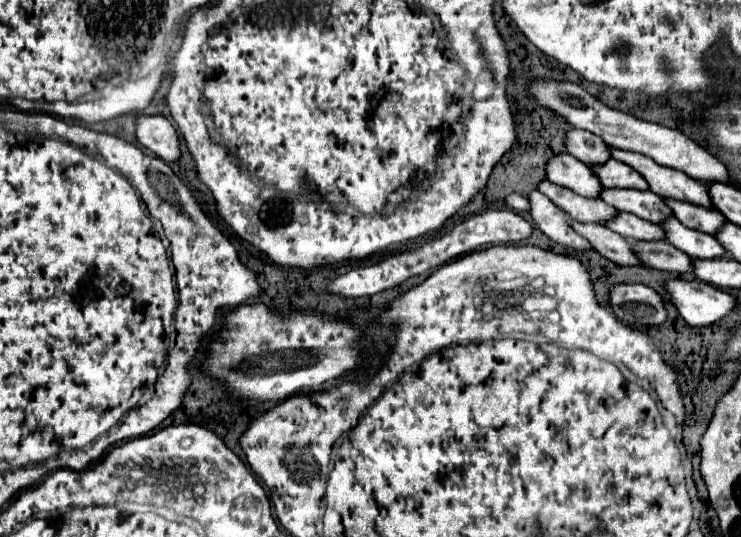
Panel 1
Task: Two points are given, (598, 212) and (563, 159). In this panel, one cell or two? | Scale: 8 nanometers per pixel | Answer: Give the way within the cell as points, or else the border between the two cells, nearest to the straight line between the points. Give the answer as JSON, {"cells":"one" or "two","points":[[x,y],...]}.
{"cells":"two","points":[[547,179],[560,186],[570,188],[570,190],[573,190],[580,196],[585,196],[589,199],[600,199]]}

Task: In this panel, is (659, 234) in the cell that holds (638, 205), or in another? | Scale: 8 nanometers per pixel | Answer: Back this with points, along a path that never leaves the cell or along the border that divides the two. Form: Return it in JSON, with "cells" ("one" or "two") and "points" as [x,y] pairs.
{"cells":"two","points":[[619,212],[629,212],[634,216],[638,216],[638,218],[641,218],[642,220],[653,222],[654,224],[661,224]]}

